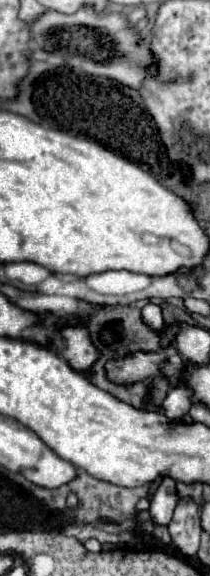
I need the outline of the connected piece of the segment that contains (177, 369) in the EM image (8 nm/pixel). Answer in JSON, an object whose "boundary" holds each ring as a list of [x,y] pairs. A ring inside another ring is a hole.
{"boundary":[[[175,347],[161,349],[159,353],[137,353],[133,357],[107,363],[107,377],[115,383],[135,383],[147,375],[165,373],[169,377],[179,377],[183,365],[187,365]]]}

